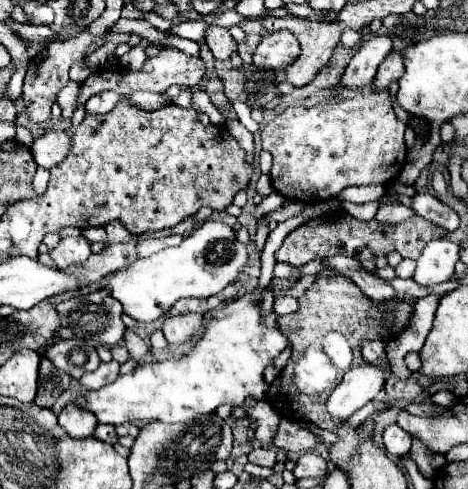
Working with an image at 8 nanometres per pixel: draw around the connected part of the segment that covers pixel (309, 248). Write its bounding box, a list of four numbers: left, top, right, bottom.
[275,211,447,267]

